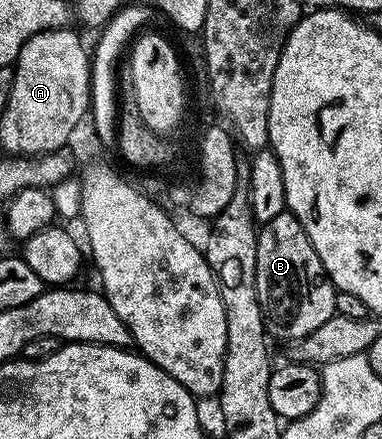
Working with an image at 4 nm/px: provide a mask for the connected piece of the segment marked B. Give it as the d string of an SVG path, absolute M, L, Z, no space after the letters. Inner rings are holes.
M289 211L276 213L273 219L269 219L259 229L259 242L257 243L257 299L261 303L261 311L263 312L263 322L267 328L268 338L274 339L275 337L282 343L294 343L301 340L302 337L308 337L313 331L317 331L317 327L321 327L321 323L325 323L325 319L336 316L335 312L335 284L332 283L327 277L325 267L321 263L321 259L317 255L317 251L313 247L313 243L309 243L309 235L305 231L305 227L301 227L301 223Z

